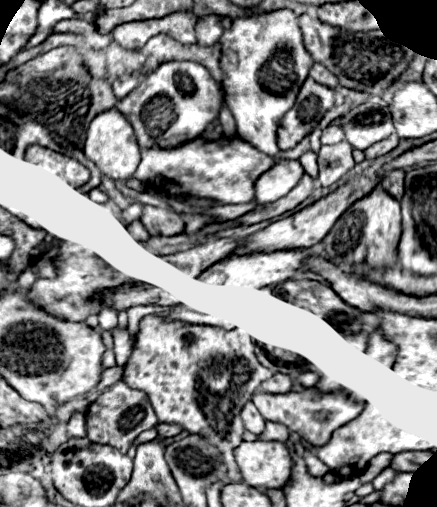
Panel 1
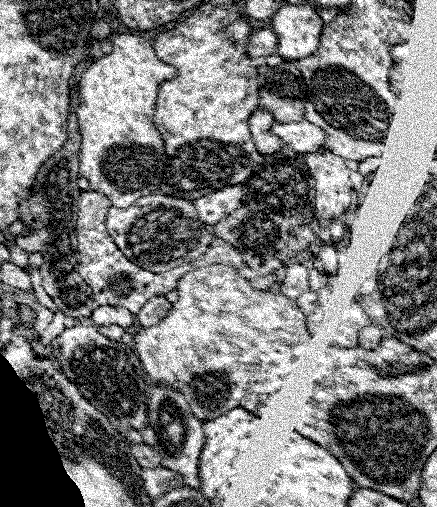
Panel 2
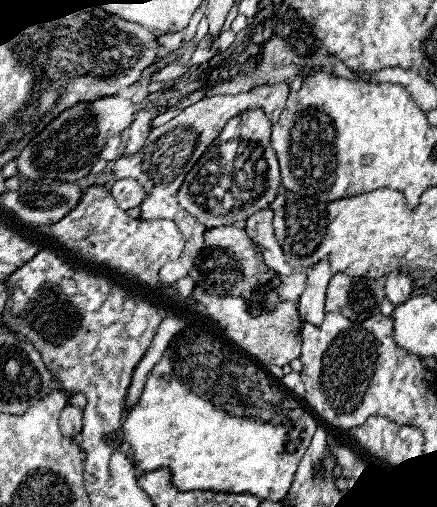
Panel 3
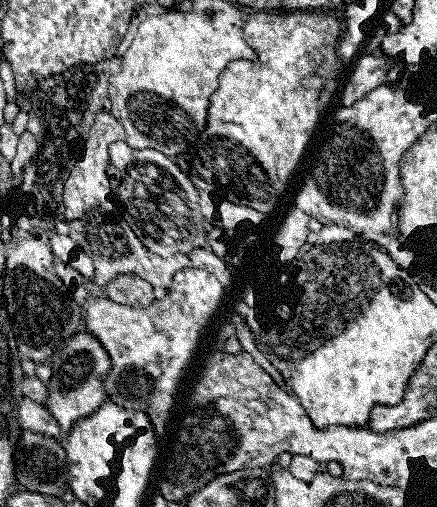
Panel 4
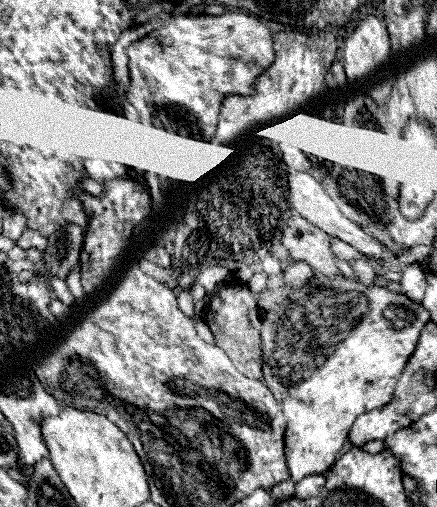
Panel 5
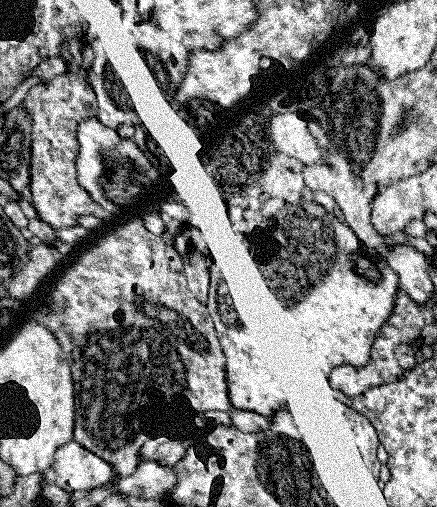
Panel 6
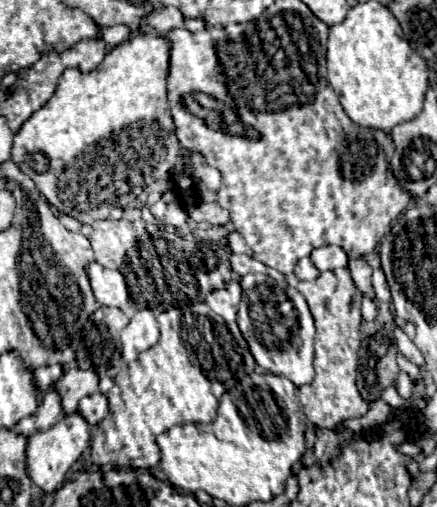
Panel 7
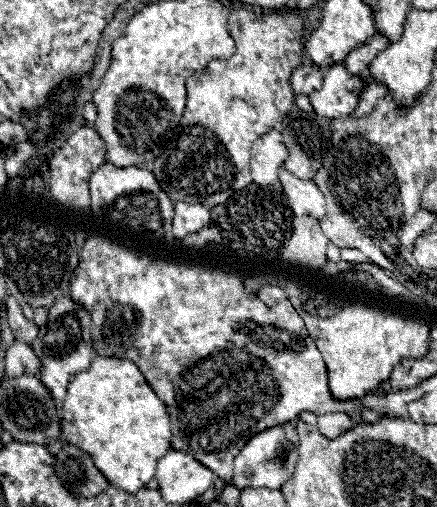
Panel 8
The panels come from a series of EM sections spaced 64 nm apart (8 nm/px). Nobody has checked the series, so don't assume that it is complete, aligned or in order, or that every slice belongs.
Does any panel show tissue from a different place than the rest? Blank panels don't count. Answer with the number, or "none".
1

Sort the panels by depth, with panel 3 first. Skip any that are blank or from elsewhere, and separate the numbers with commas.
3, 4, 2, 8, 7, 6, 5

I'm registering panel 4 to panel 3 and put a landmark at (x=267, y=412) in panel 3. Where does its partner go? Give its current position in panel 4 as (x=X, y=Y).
(x=360, y=293)

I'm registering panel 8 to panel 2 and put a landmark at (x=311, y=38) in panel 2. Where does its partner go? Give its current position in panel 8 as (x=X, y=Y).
(x=355, y=102)

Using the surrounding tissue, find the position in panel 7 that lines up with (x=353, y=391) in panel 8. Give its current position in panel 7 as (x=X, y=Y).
(x=141, y=49)

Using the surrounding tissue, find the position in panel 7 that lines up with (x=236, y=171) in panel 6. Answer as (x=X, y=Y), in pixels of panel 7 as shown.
(x=152, y=249)

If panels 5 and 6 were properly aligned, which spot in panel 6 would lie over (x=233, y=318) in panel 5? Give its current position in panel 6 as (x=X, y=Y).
(x=196, y=249)

